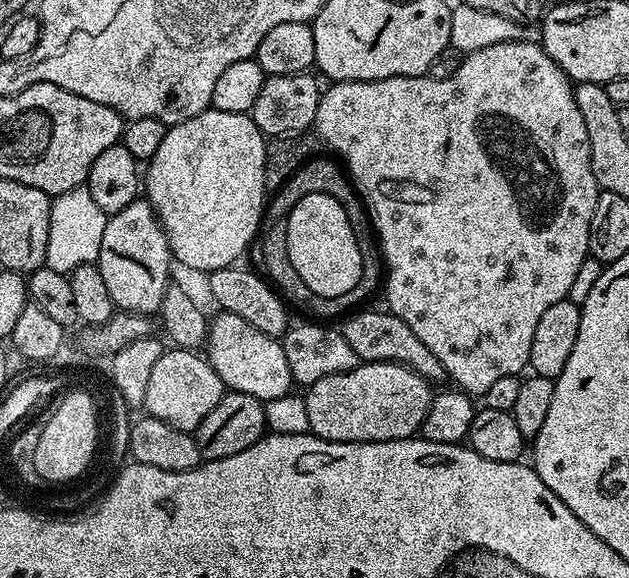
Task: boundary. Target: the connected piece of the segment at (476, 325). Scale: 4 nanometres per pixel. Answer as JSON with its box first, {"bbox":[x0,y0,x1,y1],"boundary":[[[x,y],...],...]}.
{"bbox":[314,40,601,396],"boundary":[[[523,40],[492,44],[490,47],[469,53],[463,60],[465,62],[453,74],[448,74],[445,78],[398,76],[397,78],[383,78],[373,82],[331,83],[320,95],[314,130],[327,145],[329,142],[344,157],[344,162],[348,165],[349,172],[356,177],[356,186],[360,189],[365,204],[368,205],[368,214],[372,217],[372,226],[380,233],[380,246],[384,249],[384,262],[388,265],[387,309],[398,315],[410,328],[410,332],[414,332],[414,336],[418,336],[418,340],[422,340],[422,344],[426,344],[426,348],[430,348],[430,352],[434,352],[434,356],[438,356],[445,375],[449,379],[452,377],[456,381],[453,383],[459,389],[469,396],[483,396],[486,388],[491,388],[497,380],[502,380],[502,376],[517,376],[521,373],[520,369],[525,369],[528,366],[530,340],[534,340],[534,332],[538,329],[538,320],[542,320],[542,312],[547,312],[553,304],[558,304],[562,299],[568,297],[574,279],[578,277],[578,268],[582,268],[582,264],[590,256],[588,253],[590,220],[594,220],[594,208],[598,204],[601,189],[594,180],[594,168],[590,160],[590,136],[586,136],[586,120],[582,120],[582,112],[578,112],[574,83],[562,72],[562,68],[558,68],[558,64],[554,64],[554,60],[550,60],[550,56],[544,51],[543,45],[539,41]]]}

